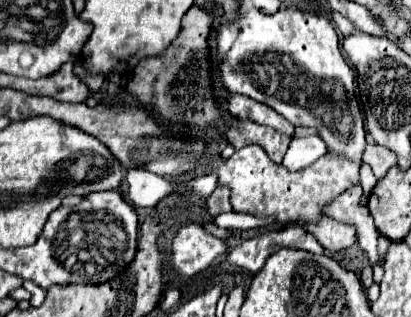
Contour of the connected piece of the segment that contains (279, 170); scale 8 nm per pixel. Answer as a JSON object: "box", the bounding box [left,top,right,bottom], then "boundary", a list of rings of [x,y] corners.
{"box":[213,146,359,224],"boundary":[[[245,146],[237,150],[229,160],[213,158],[213,170],[219,172],[219,184],[231,188],[231,204],[235,212],[253,216],[277,216],[277,224],[289,220],[319,220],[321,208],[347,188],[359,184],[359,162],[345,158],[343,154],[325,154],[315,164],[289,172],[285,166],[271,162],[261,146]]]}

